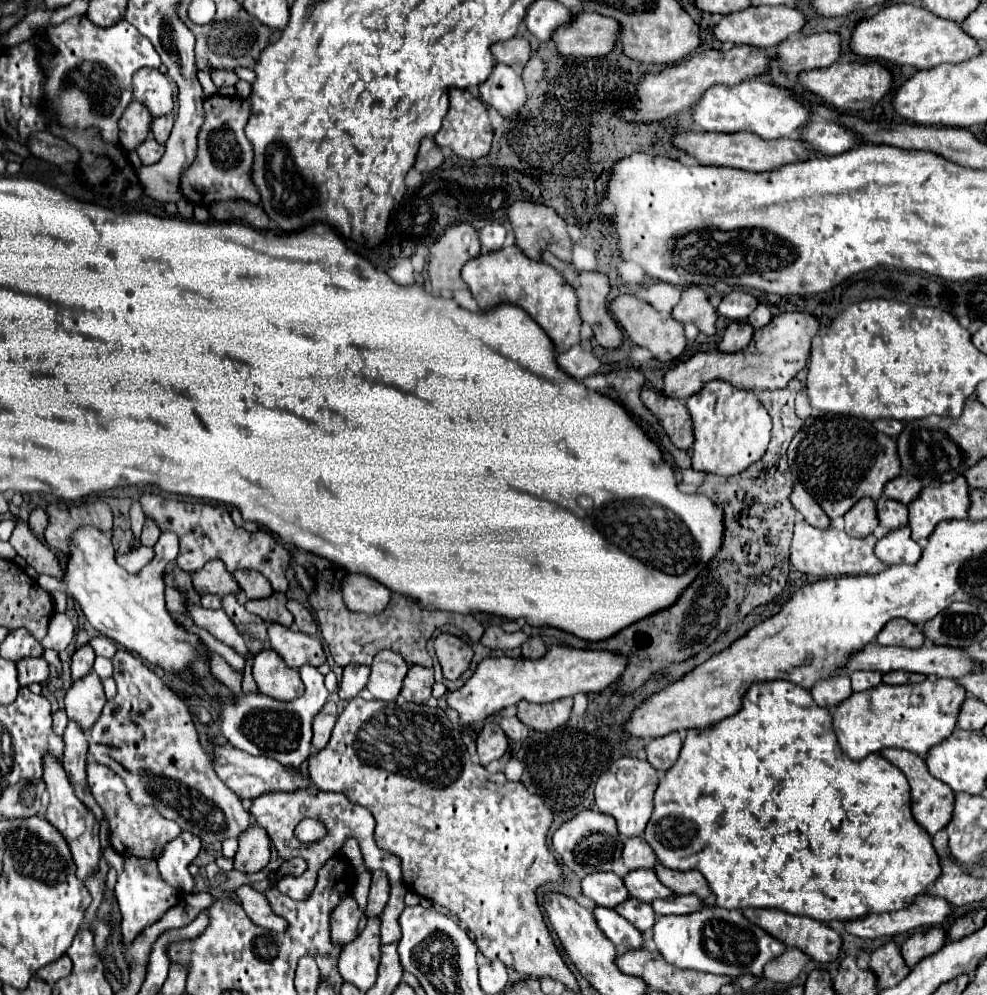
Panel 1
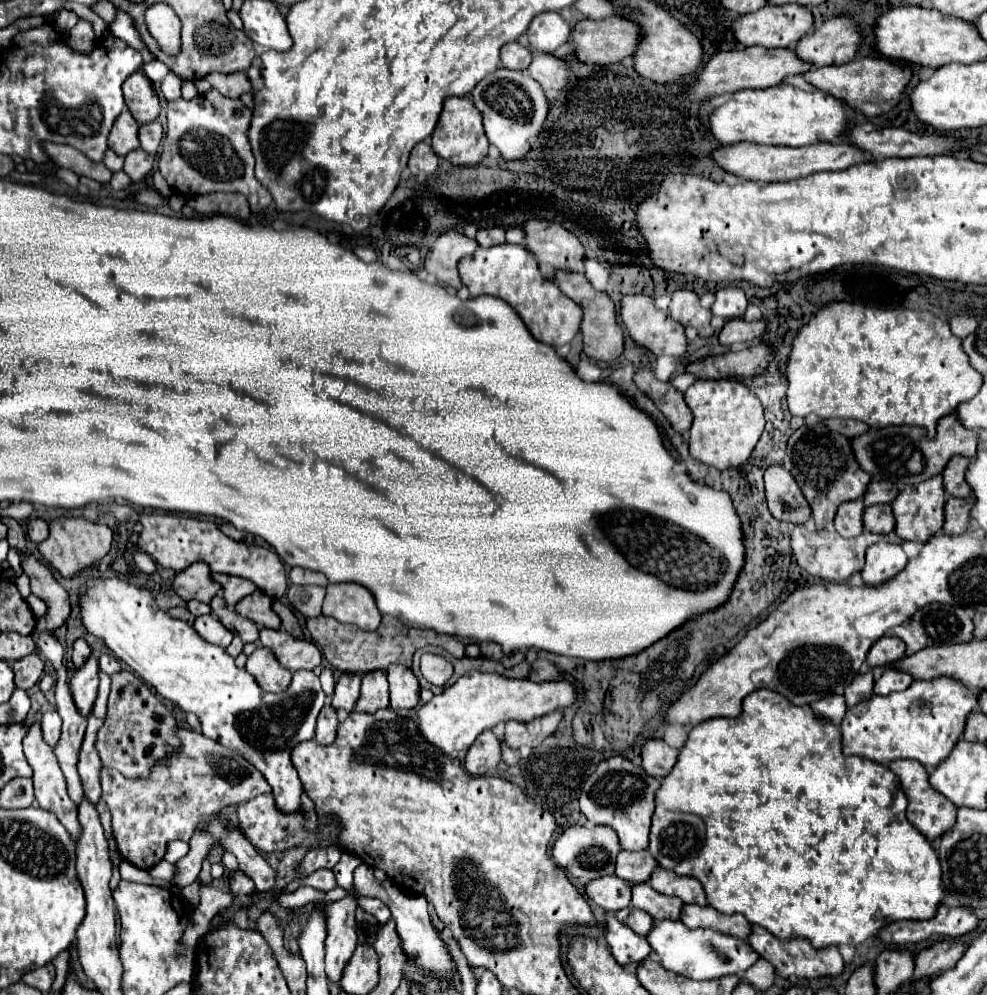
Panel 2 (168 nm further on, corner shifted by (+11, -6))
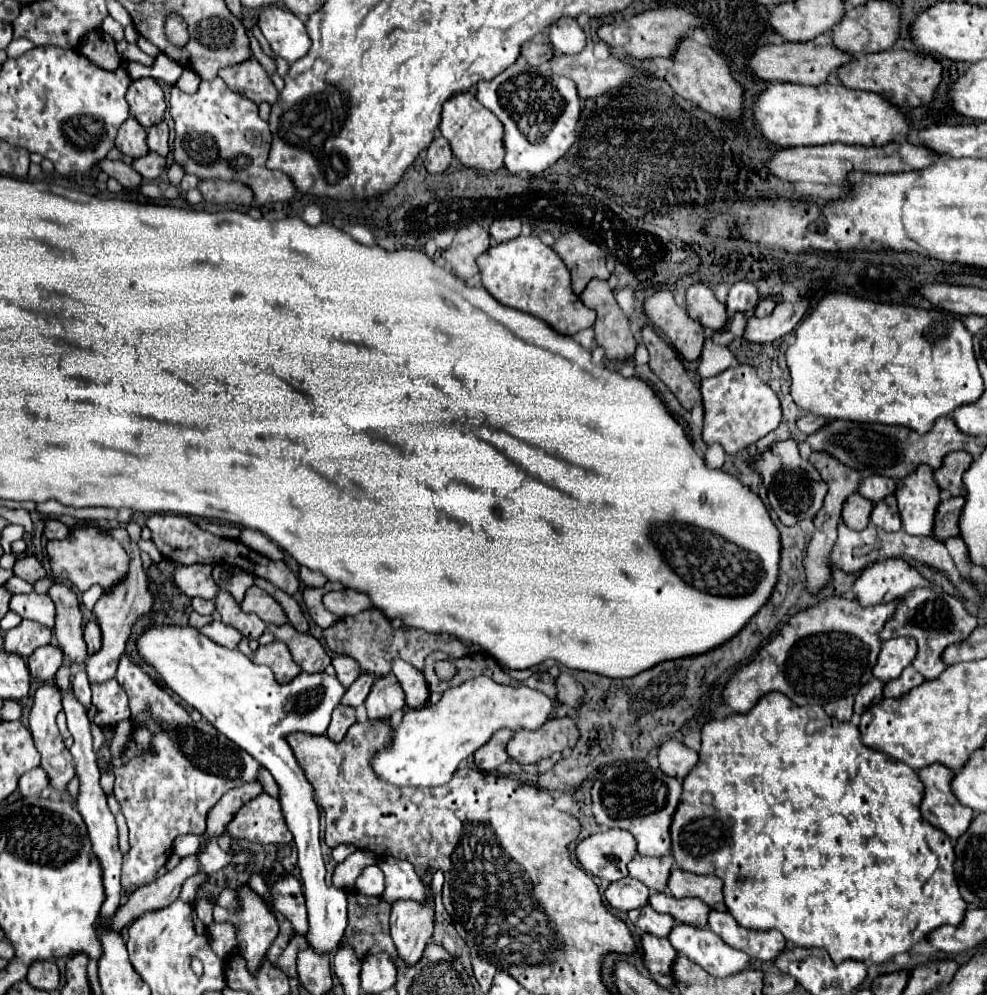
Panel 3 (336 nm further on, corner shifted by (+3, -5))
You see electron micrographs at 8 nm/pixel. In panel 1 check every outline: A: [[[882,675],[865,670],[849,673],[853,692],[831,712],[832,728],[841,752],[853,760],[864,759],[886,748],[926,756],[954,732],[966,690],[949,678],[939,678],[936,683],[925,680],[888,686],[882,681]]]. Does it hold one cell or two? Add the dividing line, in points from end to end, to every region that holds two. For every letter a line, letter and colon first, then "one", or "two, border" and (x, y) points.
A: two, border (882, 681), (880, 684), (867, 689), (853, 691)

